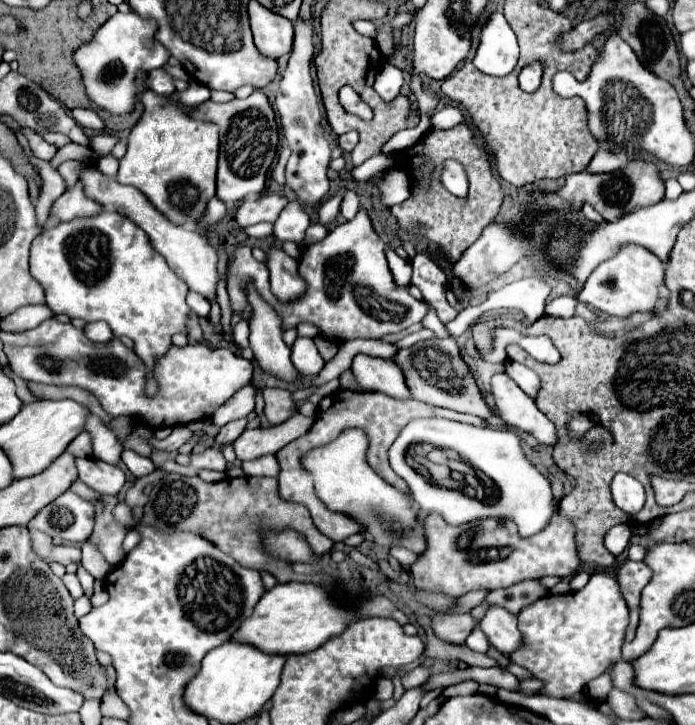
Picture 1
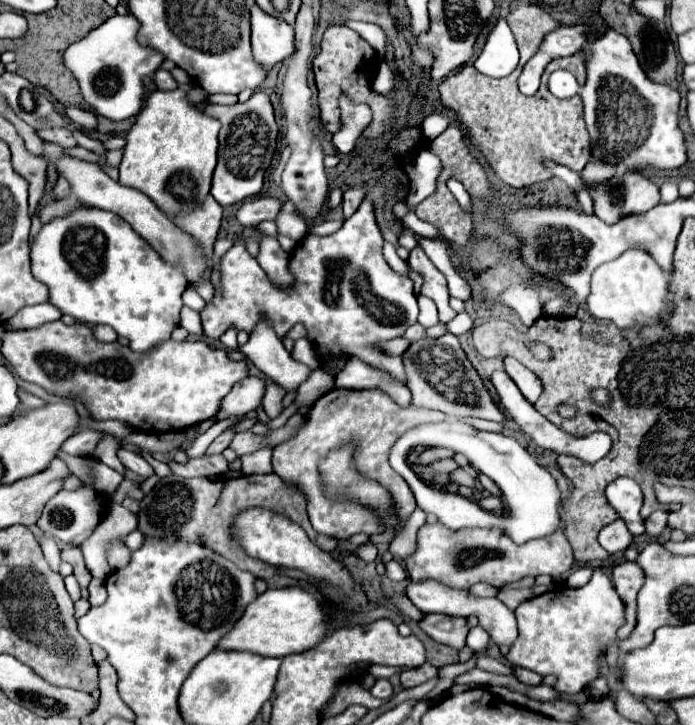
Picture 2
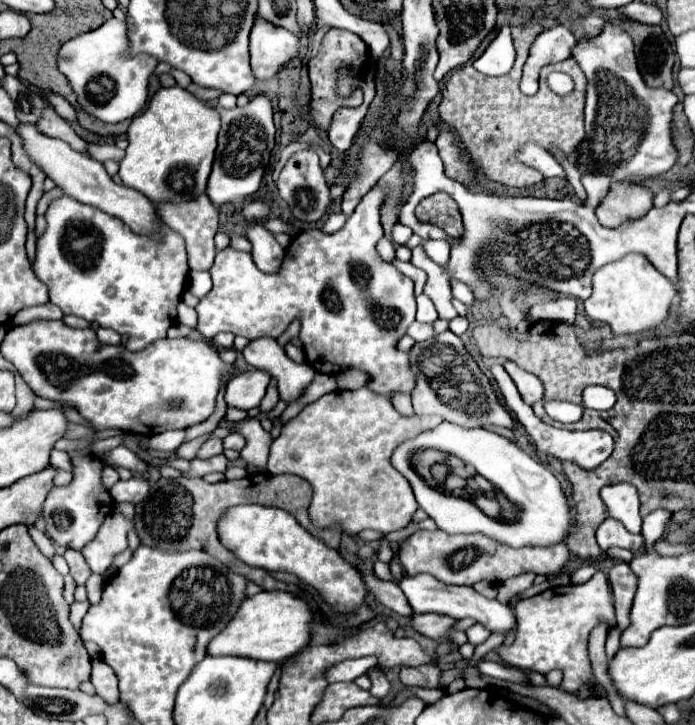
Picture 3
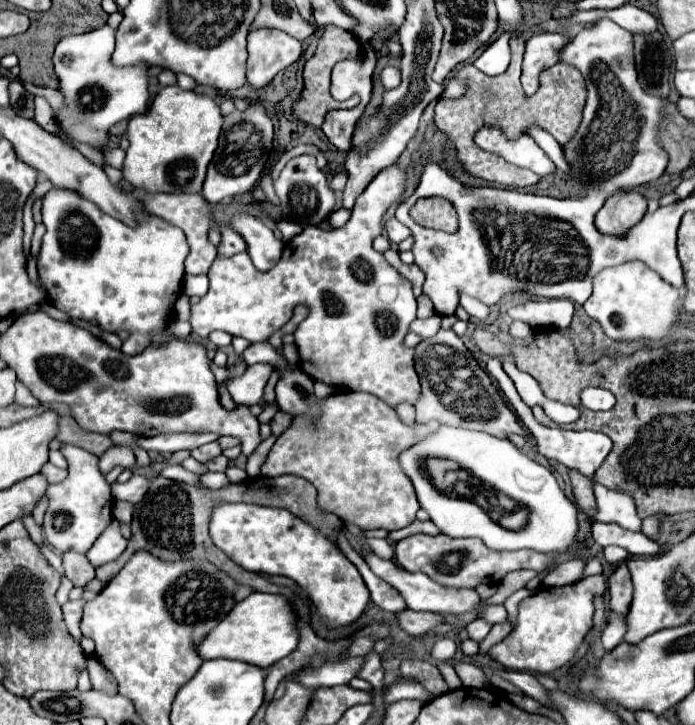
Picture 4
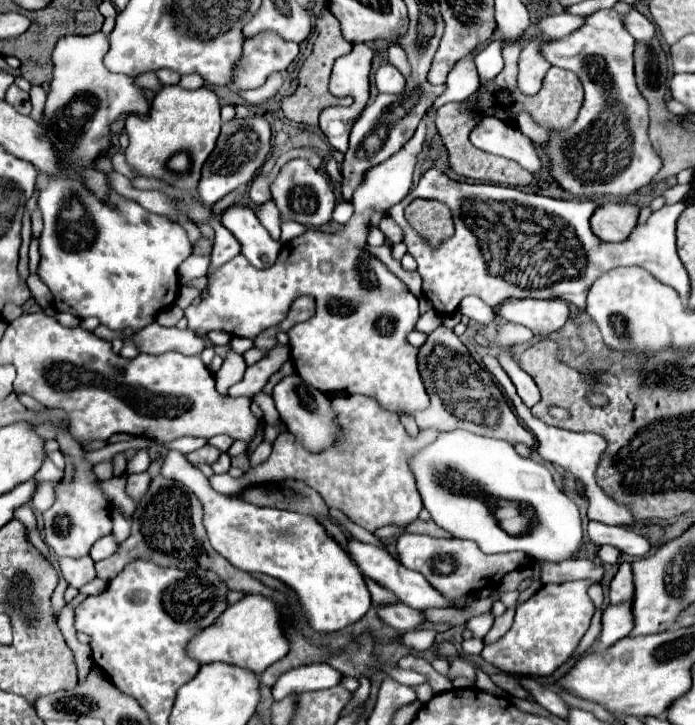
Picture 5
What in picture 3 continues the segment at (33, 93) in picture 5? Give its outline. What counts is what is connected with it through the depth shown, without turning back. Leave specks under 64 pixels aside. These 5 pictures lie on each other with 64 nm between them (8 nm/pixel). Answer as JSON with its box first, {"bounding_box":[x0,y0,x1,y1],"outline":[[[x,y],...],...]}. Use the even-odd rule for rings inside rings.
{"bounding_box":[38,104,88,154],"outline":[[[46,104],[44,112],[42,112],[40,120],[38,120],[38,128],[40,128],[40,132],[44,132],[46,136],[60,138],[60,140],[68,142],[74,150],[88,154],[88,144],[86,144],[86,140],[80,138],[80,136],[68,126],[68,122],[66,122],[64,118],[60,118],[60,116],[52,110],[52,106],[48,106],[48,104]]]}

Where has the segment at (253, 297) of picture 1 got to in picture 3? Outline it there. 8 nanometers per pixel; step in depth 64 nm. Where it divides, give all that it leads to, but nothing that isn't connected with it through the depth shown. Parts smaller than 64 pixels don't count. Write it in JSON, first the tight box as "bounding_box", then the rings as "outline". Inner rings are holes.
{"bounding_box":[244,338,314,404],"outline":[[[260,338],[252,340],[244,350],[244,360],[254,368],[268,370],[278,380],[278,392],[280,400],[286,404],[296,402],[304,390],[314,380],[314,370],[308,364],[296,364],[292,362],[284,348],[276,344],[274,338]]]}

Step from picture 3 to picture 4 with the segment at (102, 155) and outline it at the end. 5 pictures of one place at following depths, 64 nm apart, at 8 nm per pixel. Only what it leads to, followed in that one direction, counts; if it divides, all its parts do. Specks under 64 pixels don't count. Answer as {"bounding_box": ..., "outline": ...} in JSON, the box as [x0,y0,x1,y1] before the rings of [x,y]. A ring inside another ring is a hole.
{"bounding_box":[104,148,124,170],"outline":[[[116,148],[116,150],[112,150],[112,152],[106,152],[104,156],[106,156],[106,162],[108,162],[110,166],[114,166],[114,168],[118,168],[118,170],[124,168],[124,150],[122,150],[122,148]]]}

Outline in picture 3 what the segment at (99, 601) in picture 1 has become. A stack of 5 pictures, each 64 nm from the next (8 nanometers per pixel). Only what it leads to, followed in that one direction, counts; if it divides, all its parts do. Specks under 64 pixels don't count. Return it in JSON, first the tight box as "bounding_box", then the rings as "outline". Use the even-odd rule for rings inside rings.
{"bounding_box":[86,574,104,605],"outline":[[[92,574],[86,584],[87,598],[91,605],[97,604],[101,600],[104,589],[104,580],[101,576]]]}

